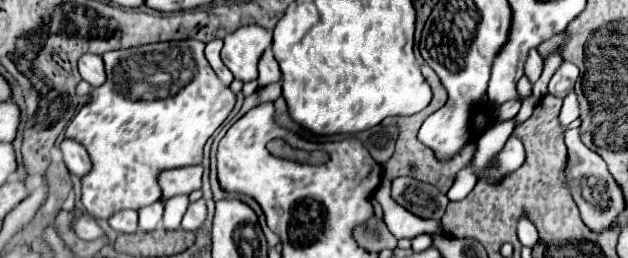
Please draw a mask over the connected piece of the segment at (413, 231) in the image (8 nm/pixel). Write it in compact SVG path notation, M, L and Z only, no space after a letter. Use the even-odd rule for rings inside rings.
M382 178L382 184L378 186L374 196L384 210L384 222L388 226L388 230L396 238L410 238L412 240L422 232L438 232L440 230L440 224L436 220L418 218L412 212L406 212L398 202L394 202L390 196L390 180L388 178Z

